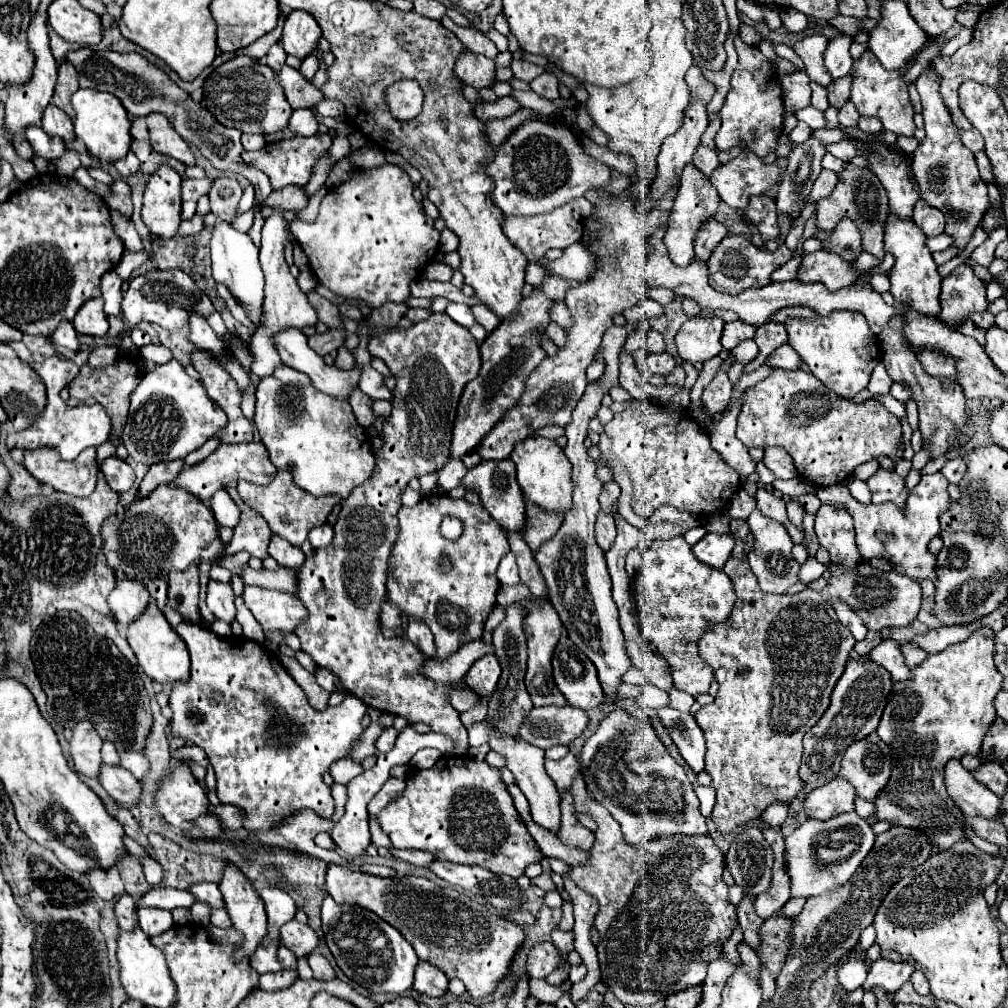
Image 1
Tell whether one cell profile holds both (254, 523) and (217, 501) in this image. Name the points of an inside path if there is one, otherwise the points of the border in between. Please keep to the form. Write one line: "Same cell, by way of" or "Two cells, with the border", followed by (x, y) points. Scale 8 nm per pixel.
Two cells, with the border (227, 490), (227, 493), (229, 493), (231, 499), (235, 501), (237, 507), (239, 507), (240, 509), (240, 521), (239, 524), (234, 528)

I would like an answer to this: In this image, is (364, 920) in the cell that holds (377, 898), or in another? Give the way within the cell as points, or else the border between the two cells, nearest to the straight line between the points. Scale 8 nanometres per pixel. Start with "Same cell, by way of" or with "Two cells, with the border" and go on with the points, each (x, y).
Two cells, with the border (328, 894), (338, 904), (364, 907), (379, 915), (381, 919), (388, 921), (389, 925), (392, 925), (411, 944), (420, 961)

